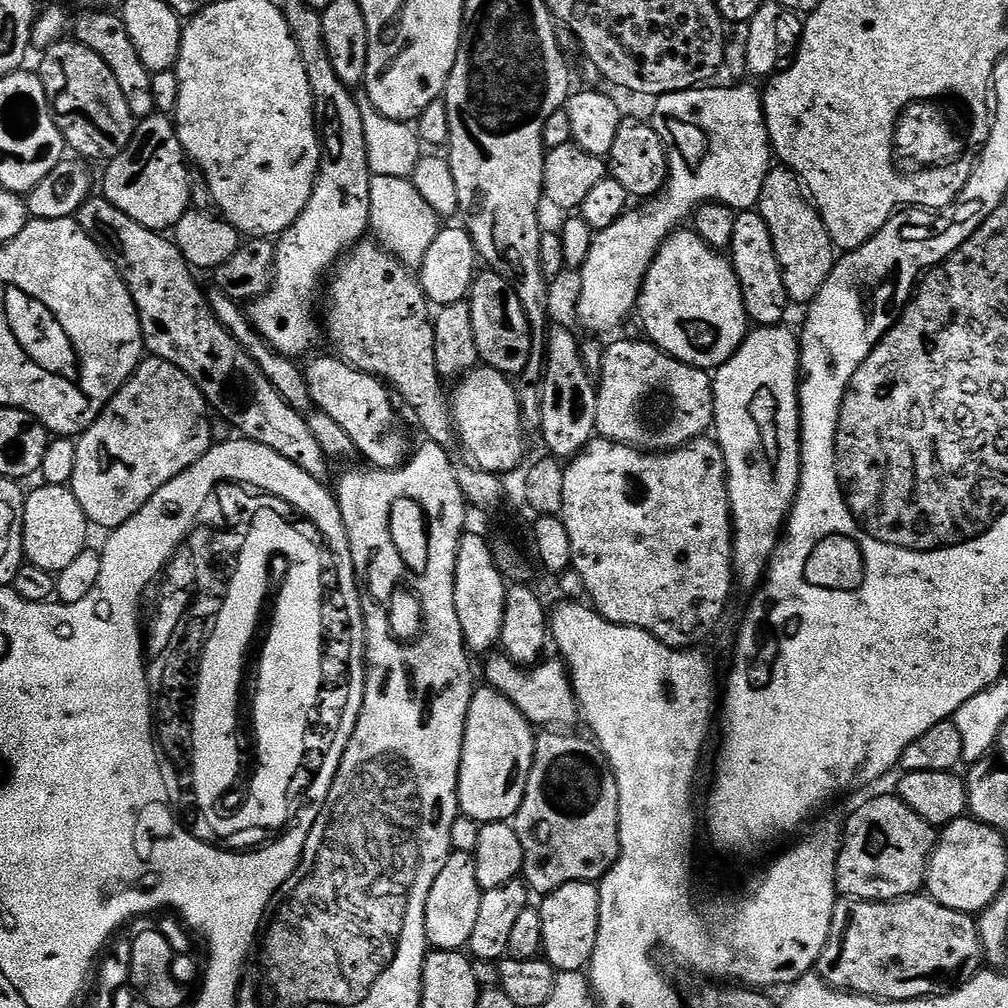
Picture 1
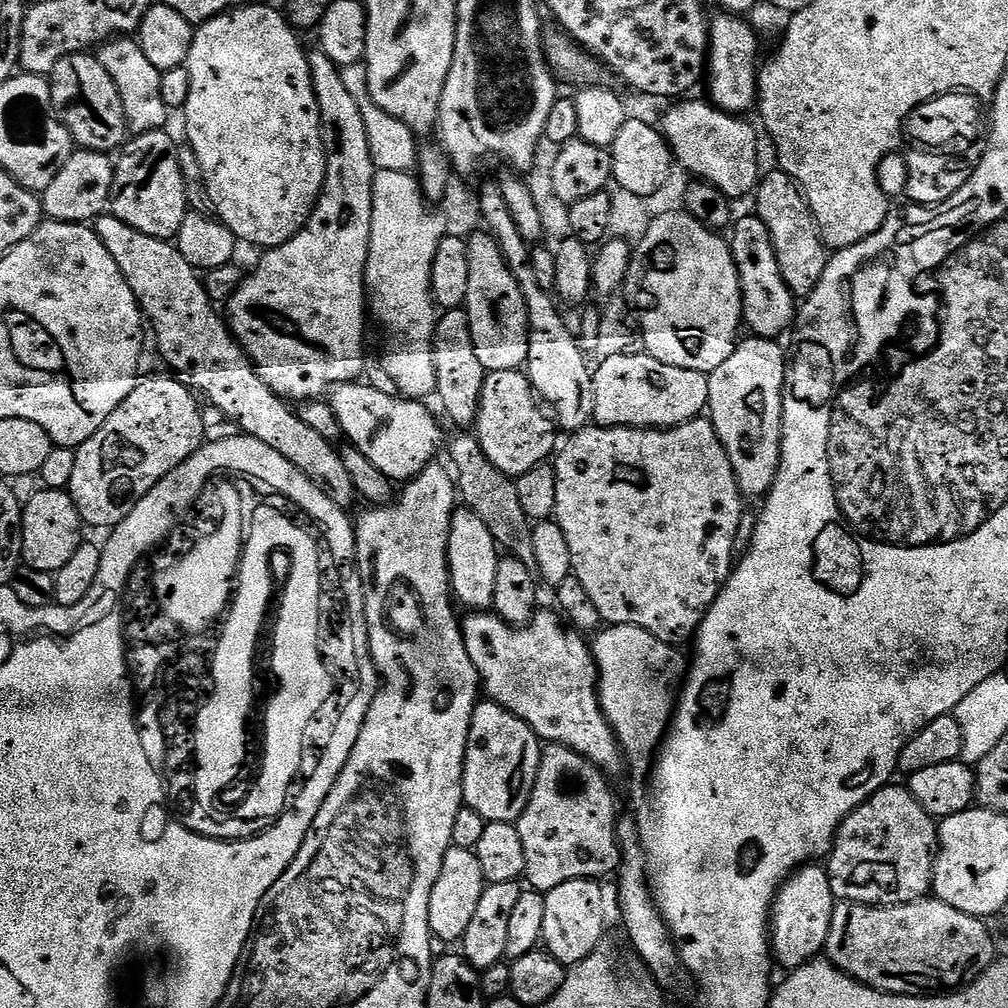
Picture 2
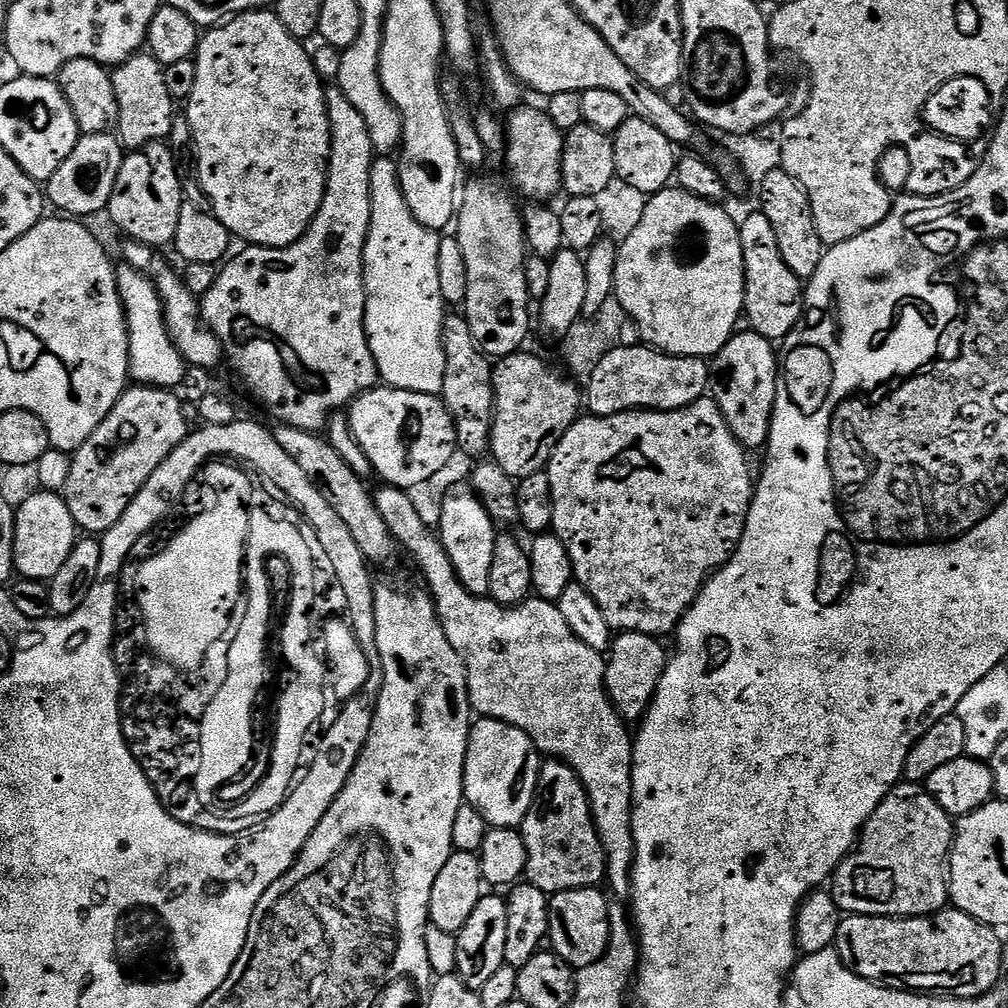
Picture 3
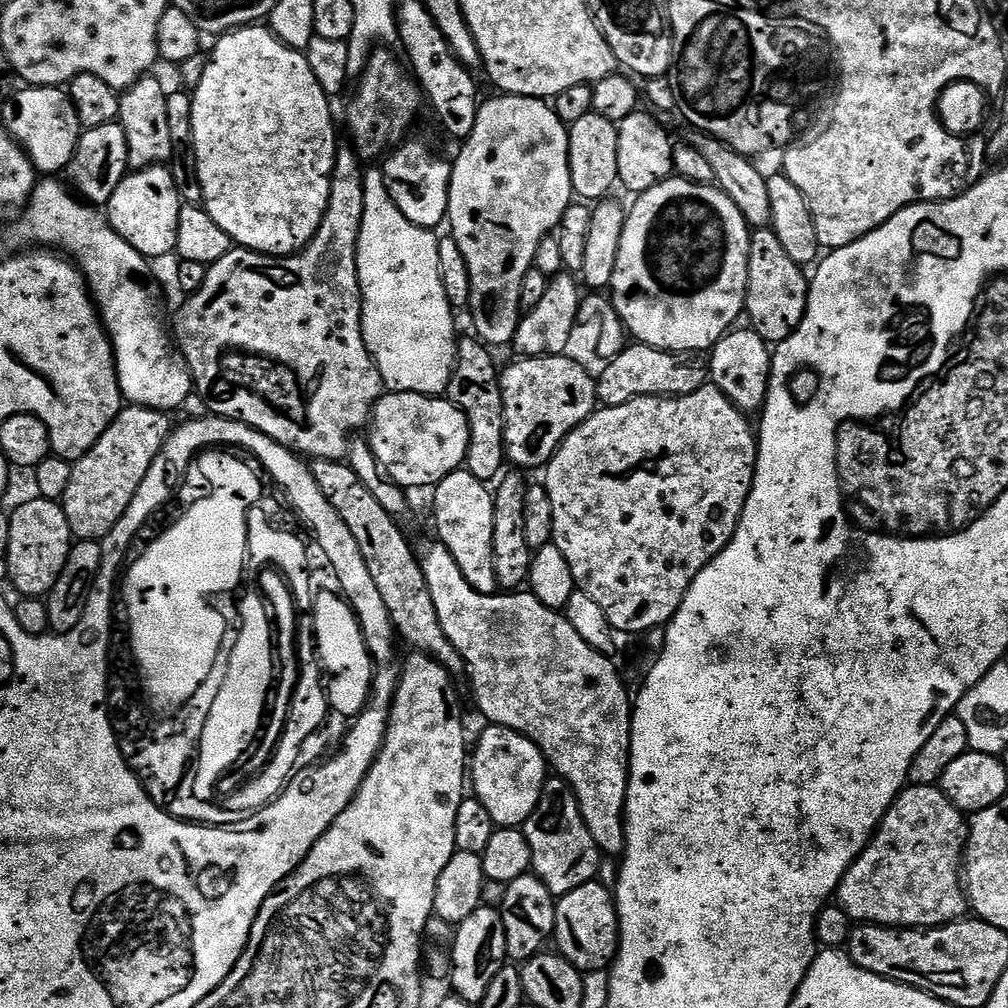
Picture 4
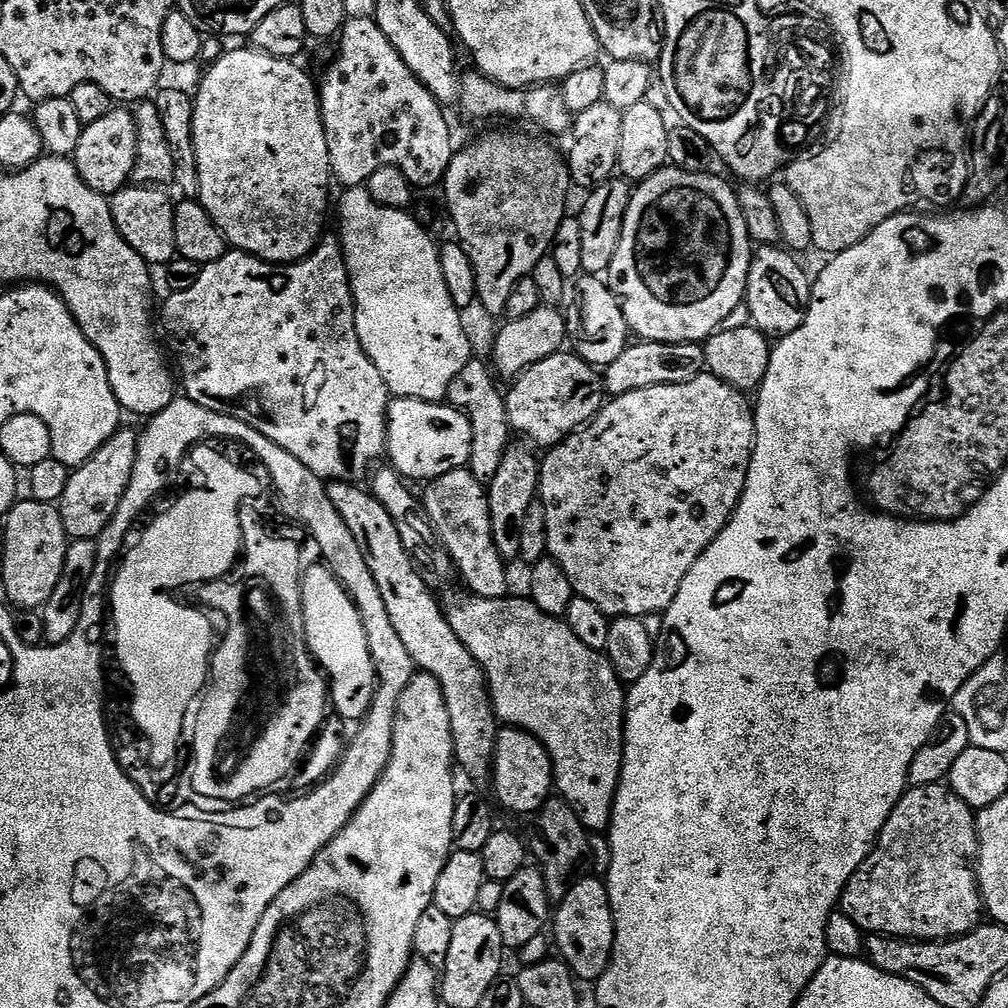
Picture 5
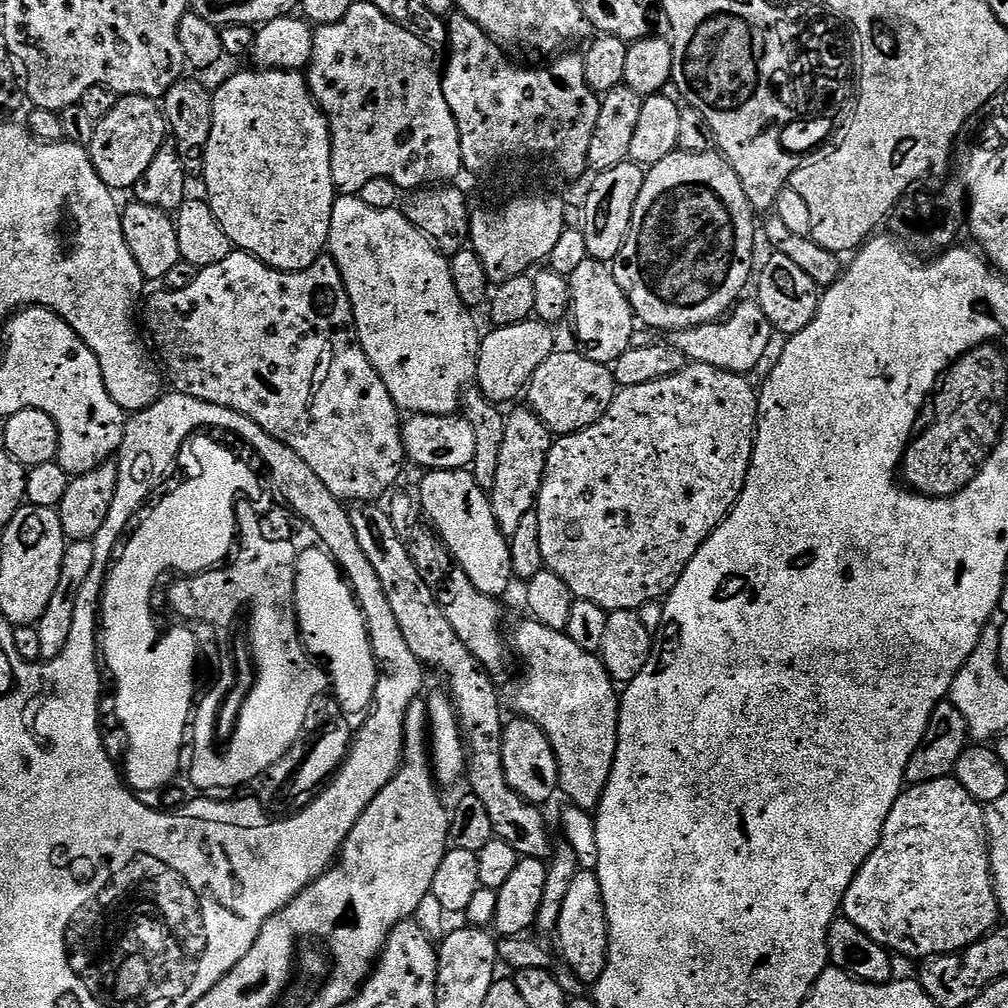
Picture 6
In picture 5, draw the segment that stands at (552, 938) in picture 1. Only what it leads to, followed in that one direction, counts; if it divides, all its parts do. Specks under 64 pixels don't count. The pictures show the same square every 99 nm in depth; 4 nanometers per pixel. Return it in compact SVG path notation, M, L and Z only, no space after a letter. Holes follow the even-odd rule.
M581 878L573 884L572 889L566 894L566 898L559 901L557 910L554 912L554 928L556 924L556 944L560 947L559 955L565 964L572 970L573 976L581 981L595 982L612 960L612 947L616 941L616 920L612 917L612 907L608 897L608 885L603 879L588 880Z

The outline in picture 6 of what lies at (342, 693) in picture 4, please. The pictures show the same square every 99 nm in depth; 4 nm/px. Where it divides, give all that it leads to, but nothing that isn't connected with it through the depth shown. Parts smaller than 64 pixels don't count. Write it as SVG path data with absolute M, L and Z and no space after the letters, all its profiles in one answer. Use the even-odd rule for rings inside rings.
M308 552L300 561L300 581L296 584L296 612L301 633L310 632L309 649L314 652L320 650L318 656L321 661L332 658L340 662L338 666L346 668L346 710L364 708L374 686L374 666L370 658L369 638L356 608L353 608L351 596L348 596L347 589L336 575L336 570L319 552Z

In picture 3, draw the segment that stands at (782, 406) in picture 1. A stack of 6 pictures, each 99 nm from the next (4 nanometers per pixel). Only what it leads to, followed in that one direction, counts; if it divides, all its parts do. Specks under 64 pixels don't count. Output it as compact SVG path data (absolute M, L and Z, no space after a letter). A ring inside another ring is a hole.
M740 330L726 342L726 346L715 356L710 364L710 396L722 410L734 438L741 448L753 450L763 449L768 443L770 426L772 425L772 411L776 397L776 374L778 371L778 352L773 341L762 338L754 331Z

